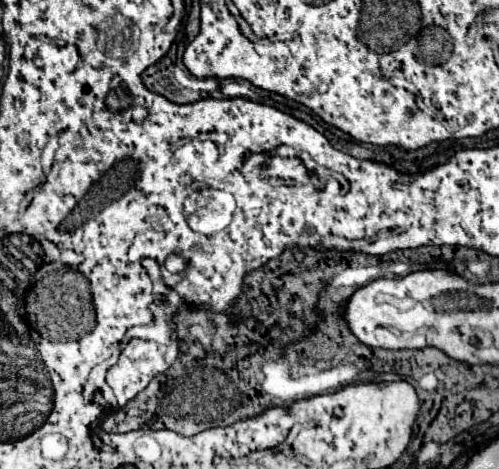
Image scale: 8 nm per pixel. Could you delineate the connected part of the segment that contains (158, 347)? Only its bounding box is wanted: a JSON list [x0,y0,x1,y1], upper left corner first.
[106,326,178,408]

